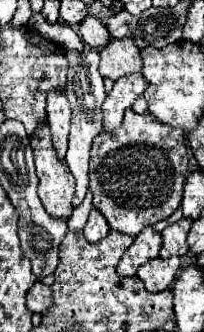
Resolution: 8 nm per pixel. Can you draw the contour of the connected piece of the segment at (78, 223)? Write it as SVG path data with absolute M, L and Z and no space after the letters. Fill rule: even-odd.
M87 191L83 203L73 211L73 215L71 215L69 221L67 221L69 229L71 229L71 231L79 231L79 229L83 229L85 223L87 223L87 217L89 217L89 211L91 211L91 209L93 209L93 205L91 205L91 191Z

